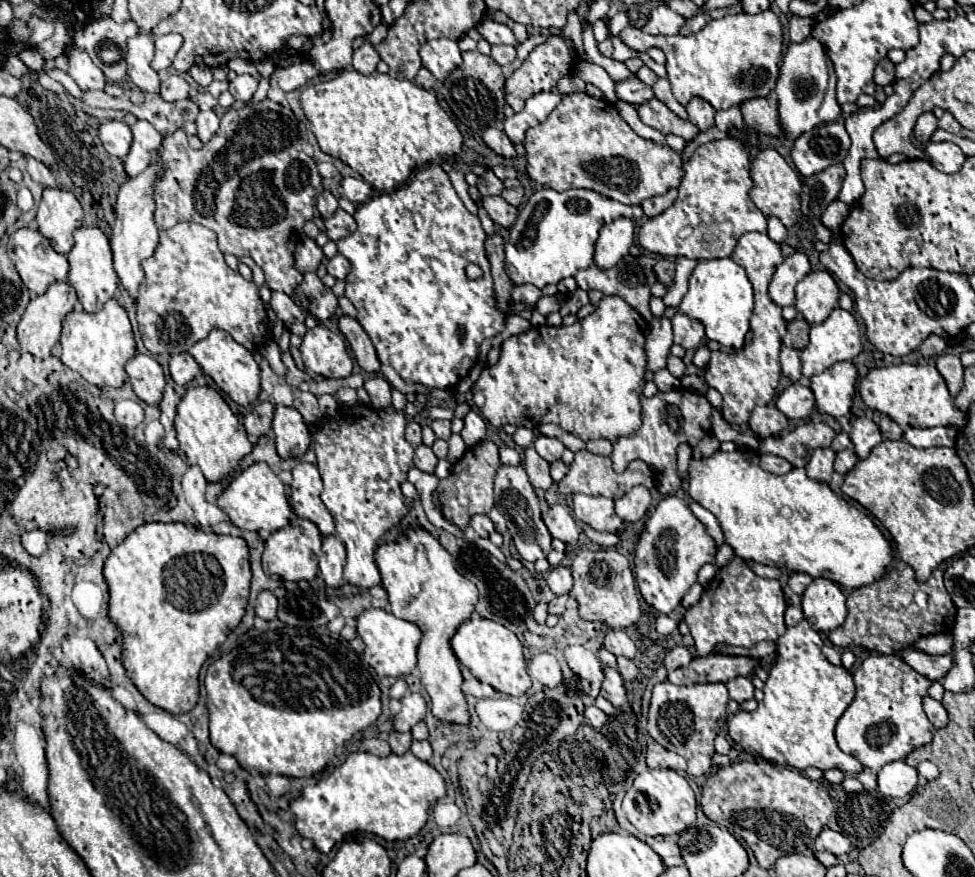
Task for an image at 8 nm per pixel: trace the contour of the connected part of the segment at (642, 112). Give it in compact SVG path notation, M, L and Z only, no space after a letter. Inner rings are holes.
M657 97L649 99L649 103L643 103L637 107L637 113L639 113L639 119L645 123L645 125L651 125L655 129L659 129L663 135L679 135L683 137L685 141L691 141L699 135L697 127L687 121L687 119L681 119L677 117L665 103L661 103Z

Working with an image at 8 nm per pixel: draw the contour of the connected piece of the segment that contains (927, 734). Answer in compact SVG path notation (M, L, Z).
M875 653L853 671L853 681L857 687L855 699L835 727L835 739L843 753L853 755L877 773L885 763L905 759L913 749L931 743L935 727L921 705L931 685L929 679L915 673L897 655Z

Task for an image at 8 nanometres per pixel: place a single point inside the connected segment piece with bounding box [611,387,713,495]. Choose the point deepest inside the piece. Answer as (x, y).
(679, 416)

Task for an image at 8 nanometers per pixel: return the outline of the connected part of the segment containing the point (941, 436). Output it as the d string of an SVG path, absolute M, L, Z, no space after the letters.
M929 427L929 429L909 429L905 431L905 441L913 447L953 447L957 431L951 427Z

